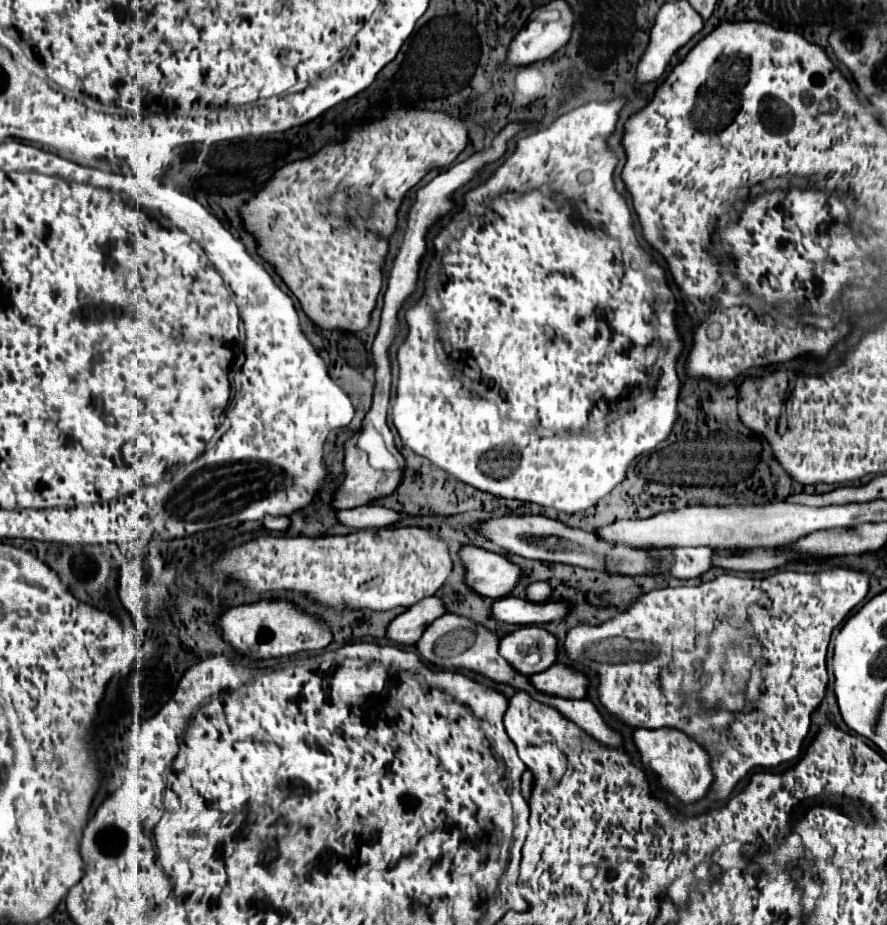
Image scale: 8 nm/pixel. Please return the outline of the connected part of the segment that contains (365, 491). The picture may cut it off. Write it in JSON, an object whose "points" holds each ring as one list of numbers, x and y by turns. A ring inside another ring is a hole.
{"points":[[352,437,346,443,346,459,344,459,346,479,336,491,336,497,332,503,334,509,352,509,352,507,370,503,374,499,386,497,394,493,394,489,402,481,402,473,406,465,402,455,400,455,398,471,378,471,370,467,366,451,356,447,356,439,358,437]]}

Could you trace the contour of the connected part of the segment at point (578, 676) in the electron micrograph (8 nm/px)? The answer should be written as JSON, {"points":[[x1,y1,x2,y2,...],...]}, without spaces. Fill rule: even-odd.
{"points":[[554,663,550,669,532,675,536,689,558,695,564,699,584,699,588,689,588,677,582,671,576,671,564,663]]}

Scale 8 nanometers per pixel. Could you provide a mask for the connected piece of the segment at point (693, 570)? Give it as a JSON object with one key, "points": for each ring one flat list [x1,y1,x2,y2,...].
{"points":[[676,547,672,551,652,551,650,557,656,561,662,561,666,555,674,555,674,565,670,567,670,575,678,579,690,579,700,577,712,567,714,549,710,547]]}

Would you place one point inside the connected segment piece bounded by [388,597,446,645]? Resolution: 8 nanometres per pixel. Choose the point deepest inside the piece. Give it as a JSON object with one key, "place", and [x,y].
{"place":[407,628]}

